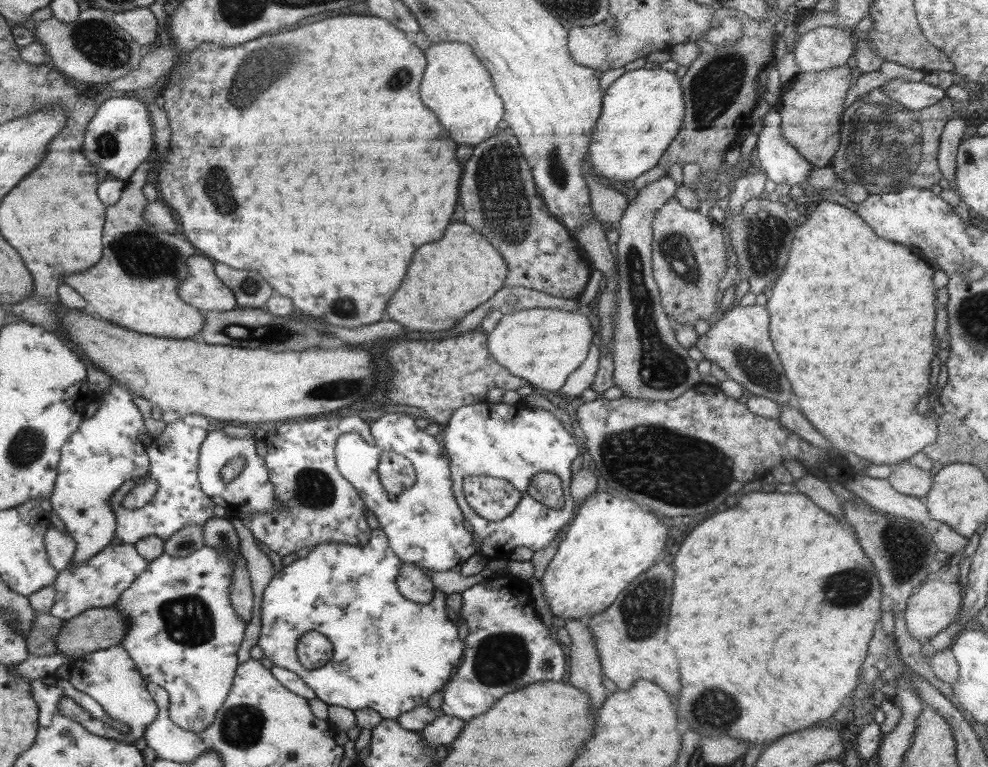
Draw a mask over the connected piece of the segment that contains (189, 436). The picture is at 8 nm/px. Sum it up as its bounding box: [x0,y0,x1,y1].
[108,414,215,545]

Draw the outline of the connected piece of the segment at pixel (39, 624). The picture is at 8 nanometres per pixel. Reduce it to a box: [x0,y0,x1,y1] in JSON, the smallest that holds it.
[25,612,63,656]

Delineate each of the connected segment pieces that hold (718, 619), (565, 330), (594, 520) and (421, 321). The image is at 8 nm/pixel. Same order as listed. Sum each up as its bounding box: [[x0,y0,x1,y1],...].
[[666,492,881,744],[487,309,594,393],[542,492,668,621],[388,222,507,332]]

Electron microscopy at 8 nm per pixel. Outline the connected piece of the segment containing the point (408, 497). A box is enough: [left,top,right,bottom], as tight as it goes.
[334,414,478,604]

